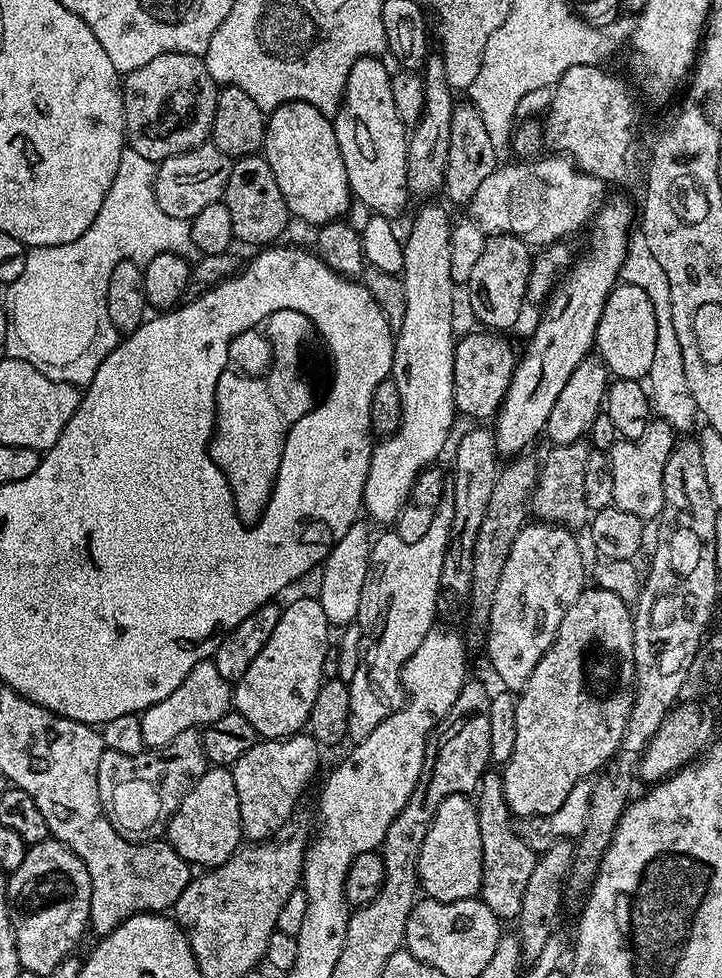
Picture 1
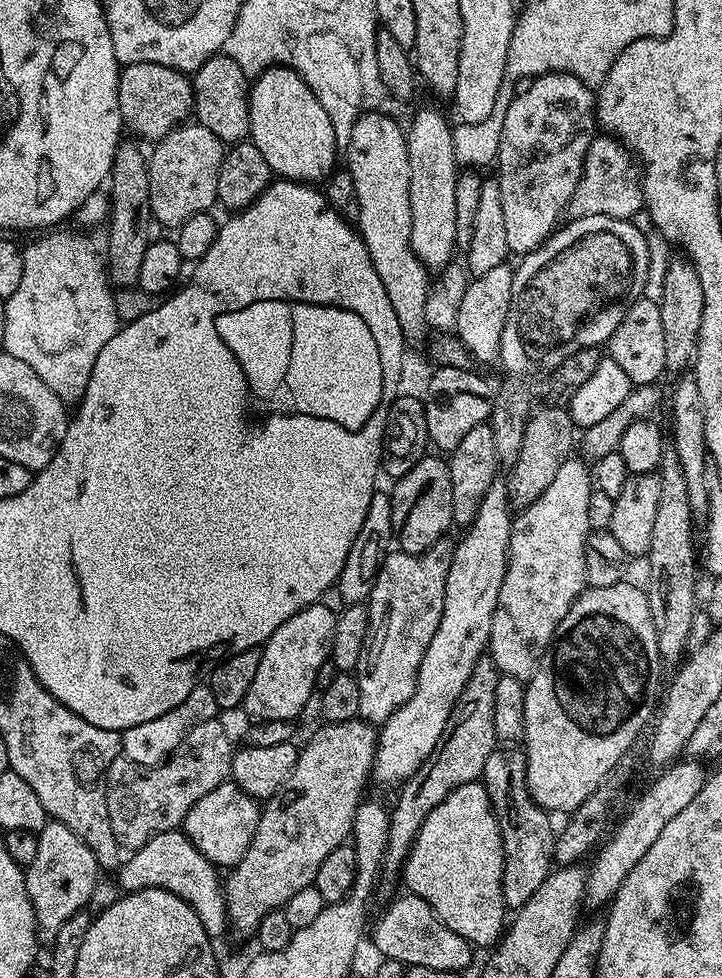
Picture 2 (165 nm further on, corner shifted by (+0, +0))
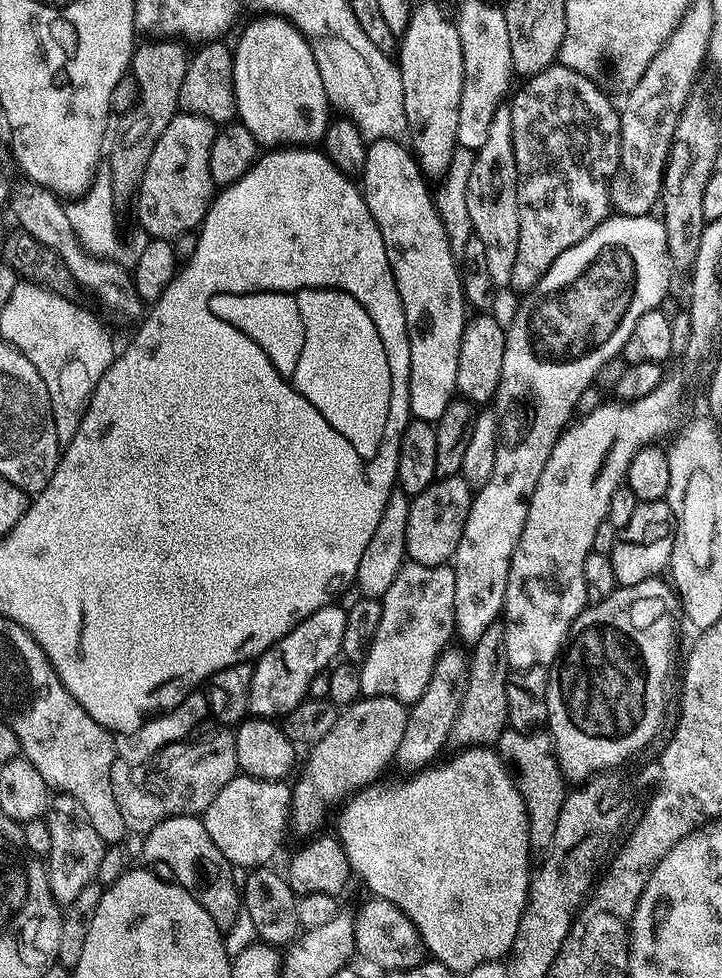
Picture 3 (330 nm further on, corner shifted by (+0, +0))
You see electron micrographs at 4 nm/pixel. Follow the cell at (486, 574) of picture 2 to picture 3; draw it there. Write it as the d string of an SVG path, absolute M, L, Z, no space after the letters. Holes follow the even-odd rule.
M652 214L646 216L609 215L608 219L601 222L598 226L594 226L594 230L590 230L590 234L586 234L586 238L582 238L582 242L570 246L570 250L562 250L562 254L558 254L558 258L554 258L550 270L546 270L546 274L542 274L542 278L538 278L536 285L523 293L521 300L524 301L517 306L516 313L512 316L512 321L507 321L504 334L504 353L502 354L502 378L498 382L498 390L494 397L494 411L498 425L494 471L491 472L490 482L486 482L486 486L475 489L472 505L470 506L470 514L466 518L466 530L462 530L462 542L458 542L458 550L450 561L450 567L454 570L455 635L465 646L476 644L478 638L482 638L482 634L486 634L488 627L501 619L504 611L504 599L506 598L506 582L510 578L510 562L512 561L512 555L516 549L518 538L522 538L522 526L526 526L528 499L534 494L534 490L538 486L538 478L542 478L542 470L546 470L546 462L550 458L554 446L560 441L560 436L573 419L574 409L579 396L582 394L582 390L593 387L598 370L607 361L623 353L626 342L630 338L630 333L633 332L638 318L642 318L642 314L646 314L650 310L660 308L663 305L663 300L668 296L668 287L672 284L674 269L672 267L672 260L668 257L666 230L664 229L663 219L656 217L655 220L654 217L655 215Z

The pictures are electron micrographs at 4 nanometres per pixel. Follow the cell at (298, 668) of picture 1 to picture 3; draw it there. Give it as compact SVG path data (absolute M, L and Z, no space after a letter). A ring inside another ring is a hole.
M333 602L314 610L310 618L298 622L290 634L271 644L255 661L250 682L248 710L256 718L283 718L305 700L314 674L325 671L341 655L346 612Z

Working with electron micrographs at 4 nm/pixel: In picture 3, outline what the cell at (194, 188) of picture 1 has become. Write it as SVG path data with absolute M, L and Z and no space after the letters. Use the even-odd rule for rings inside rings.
M180 112L162 130L162 138L158 138L158 146L154 146L154 154L150 154L150 163L146 166L146 174L142 174L140 190L136 193L134 209L140 224L153 240L175 241L182 234L199 229L204 223L204 216L212 205L216 185L210 178L210 146L214 142L218 128L206 118L192 116L188 112Z

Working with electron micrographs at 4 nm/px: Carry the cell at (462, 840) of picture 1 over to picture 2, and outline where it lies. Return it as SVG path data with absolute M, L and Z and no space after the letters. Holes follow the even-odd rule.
M483 783L458 786L422 822L422 830L412 843L410 854L404 859L402 881L409 893L431 906L432 913L454 934L466 938L477 949L491 949L501 939L506 928L506 905L502 898L502 870L504 851L502 834Z

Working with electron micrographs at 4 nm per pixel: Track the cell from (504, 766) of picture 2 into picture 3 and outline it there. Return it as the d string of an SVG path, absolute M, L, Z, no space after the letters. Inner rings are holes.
M505 728L495 747L498 755L508 765L522 794L522 802L528 815L528 843L540 854L547 853L554 842L554 830L558 827L558 814L562 814L562 802L566 795L566 781L560 773L560 763L552 748L552 738L547 731L519 732Z

